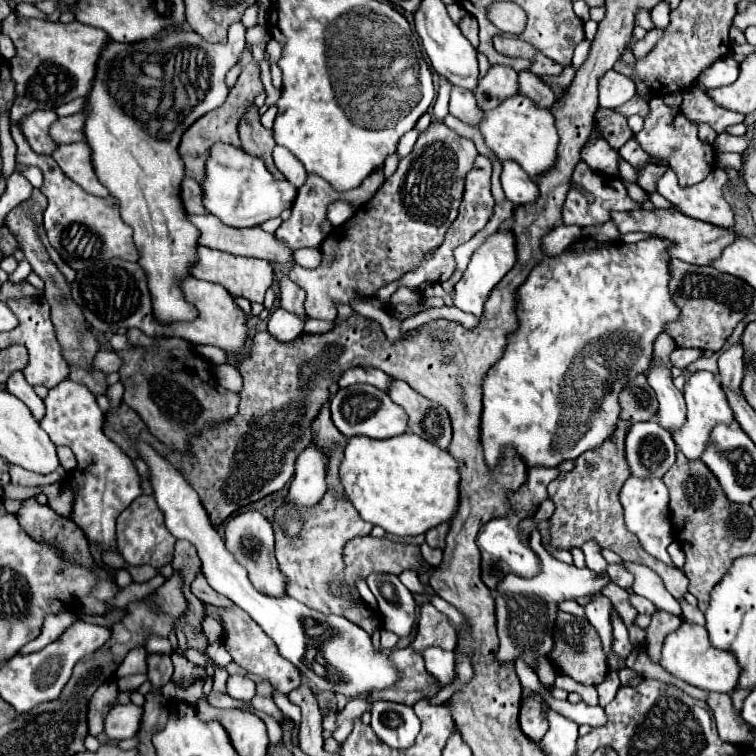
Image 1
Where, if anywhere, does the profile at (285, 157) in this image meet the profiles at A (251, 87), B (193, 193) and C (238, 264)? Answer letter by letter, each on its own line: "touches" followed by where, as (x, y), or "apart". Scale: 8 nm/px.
A: apart
B: apart
C: apart

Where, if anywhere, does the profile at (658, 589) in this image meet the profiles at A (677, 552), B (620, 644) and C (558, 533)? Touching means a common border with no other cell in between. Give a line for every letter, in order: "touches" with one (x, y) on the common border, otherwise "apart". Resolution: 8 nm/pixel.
A: apart
B: apart
C: touches (656, 574)

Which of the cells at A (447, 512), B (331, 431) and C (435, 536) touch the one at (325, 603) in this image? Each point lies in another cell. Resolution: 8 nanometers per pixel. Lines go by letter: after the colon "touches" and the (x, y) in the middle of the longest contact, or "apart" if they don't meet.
A: touches (359, 513)
B: touches (336, 496)
C: apart

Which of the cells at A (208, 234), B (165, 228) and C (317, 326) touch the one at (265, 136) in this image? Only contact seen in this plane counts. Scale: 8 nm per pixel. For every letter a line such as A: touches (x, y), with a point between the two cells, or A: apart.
A: apart
B: apart
C: apart

